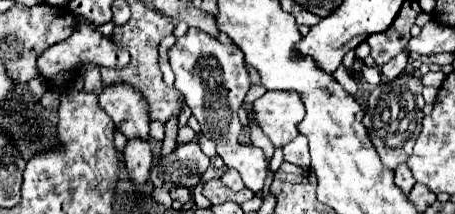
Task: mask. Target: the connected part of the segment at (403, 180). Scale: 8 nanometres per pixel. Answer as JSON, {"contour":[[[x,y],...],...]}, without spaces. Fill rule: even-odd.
{"contour":[[[405,163],[395,169],[395,185],[403,193],[409,193],[413,189],[413,185],[415,185],[415,179],[413,179],[413,175],[411,175],[411,171],[409,171],[409,167]]]}

